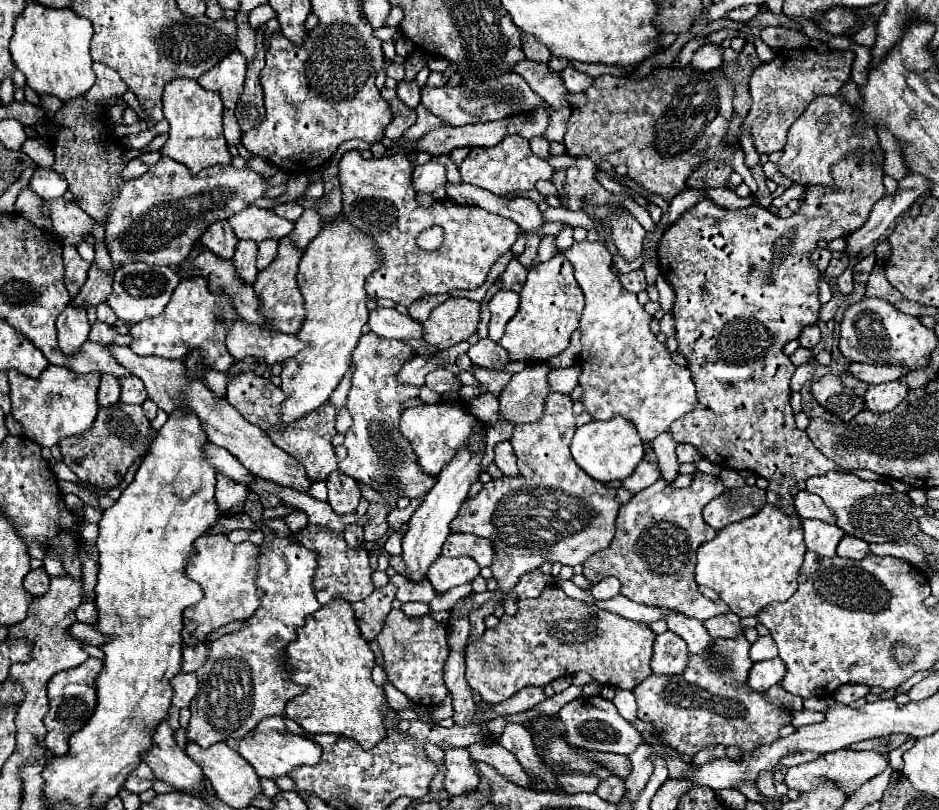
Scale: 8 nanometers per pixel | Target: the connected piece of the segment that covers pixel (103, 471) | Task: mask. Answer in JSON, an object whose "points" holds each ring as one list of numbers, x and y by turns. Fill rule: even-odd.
{"points":[[116,403,112,407,102,407,90,429,90,435,82,439,62,439,60,451,64,455,64,463,78,475,80,481,88,481,94,487,114,489,122,483,124,475,134,463,142,463,152,445,152,429,150,421,144,415,140,405,124,405]]}

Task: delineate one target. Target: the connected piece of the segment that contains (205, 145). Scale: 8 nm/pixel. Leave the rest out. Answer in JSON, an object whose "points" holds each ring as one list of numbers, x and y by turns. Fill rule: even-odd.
{"points":[[174,79,164,87,164,117,170,121,168,141,162,155,188,167,190,175,198,175,206,167,228,167,232,155,222,133,222,99,214,91,202,89,194,79]]}

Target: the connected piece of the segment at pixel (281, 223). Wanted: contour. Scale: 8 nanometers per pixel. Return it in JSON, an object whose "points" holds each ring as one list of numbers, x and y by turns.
{"points":[[248,207,228,219,232,231,236,231,238,239,252,239,256,243,264,239,282,239,286,237,292,229,294,223,290,223,284,217,278,217,276,213,268,209,258,209,258,207]]}

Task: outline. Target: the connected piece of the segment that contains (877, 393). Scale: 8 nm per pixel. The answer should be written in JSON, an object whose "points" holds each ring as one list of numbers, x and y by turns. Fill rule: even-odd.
{"points":[[892,381,892,383,882,383,882,385,868,385,866,389,866,405,874,413,884,413,892,411,908,393,908,385,902,381]]}

